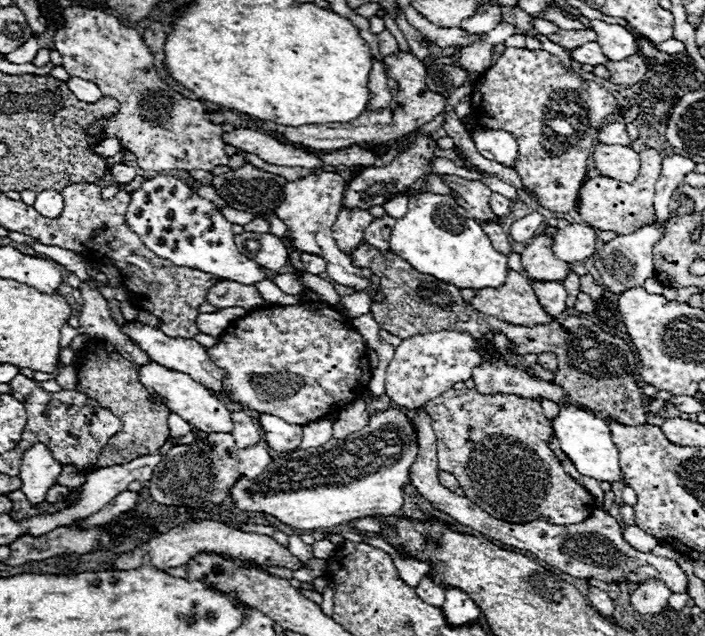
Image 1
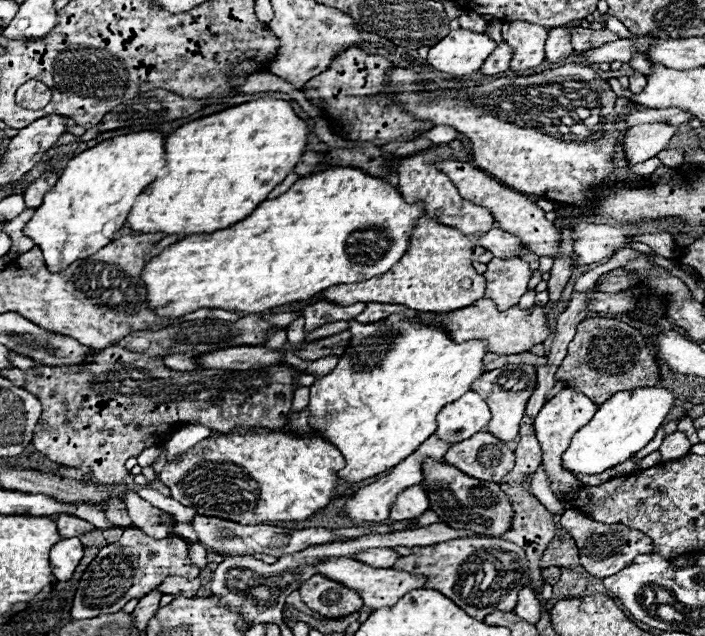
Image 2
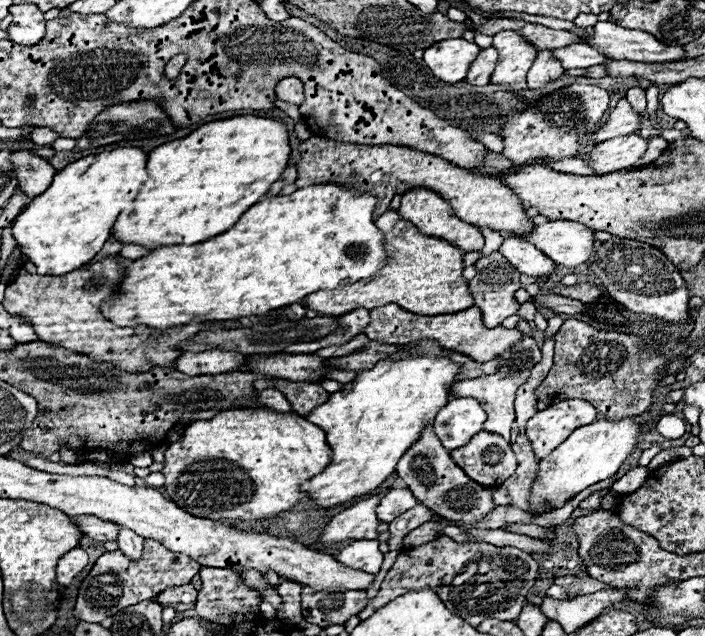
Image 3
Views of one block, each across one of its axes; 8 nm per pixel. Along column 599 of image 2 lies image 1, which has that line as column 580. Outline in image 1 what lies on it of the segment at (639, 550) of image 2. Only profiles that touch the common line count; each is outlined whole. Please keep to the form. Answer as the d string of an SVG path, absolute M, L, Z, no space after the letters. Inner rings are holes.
M420 408L420 410L406 410L406 416L416 422L418 430L418 458L416 464L410 470L412 476L412 486L434 504L434 508L450 514L454 520L458 520L464 526L470 526L484 536L490 536L494 540L500 540L502 544L514 546L518 550L528 550L536 554L540 560L548 562L550 566L574 576L574 578L598 578L604 582L638 582L642 584L646 578L658 578L664 580L670 592L686 592L688 590L688 578L680 570L680 566L664 556L656 554L642 554L634 550L622 536L620 524L606 514L604 510L594 508L594 514L584 522L578 522L574 526L556 526L546 520L534 520L526 524L512 524L512 522L502 522L480 510L476 504L472 504L466 496L458 496L450 490L446 490L438 482L438 456L436 456L436 436L430 426L430 416Z

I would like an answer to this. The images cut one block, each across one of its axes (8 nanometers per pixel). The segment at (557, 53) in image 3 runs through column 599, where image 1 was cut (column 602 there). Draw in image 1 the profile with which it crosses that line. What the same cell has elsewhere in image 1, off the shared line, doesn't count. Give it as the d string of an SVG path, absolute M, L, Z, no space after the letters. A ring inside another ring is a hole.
M588 42L588 44L572 50L572 60L580 62L580 64L590 64L590 66L608 62L606 56L602 54L602 48L598 46L598 42Z

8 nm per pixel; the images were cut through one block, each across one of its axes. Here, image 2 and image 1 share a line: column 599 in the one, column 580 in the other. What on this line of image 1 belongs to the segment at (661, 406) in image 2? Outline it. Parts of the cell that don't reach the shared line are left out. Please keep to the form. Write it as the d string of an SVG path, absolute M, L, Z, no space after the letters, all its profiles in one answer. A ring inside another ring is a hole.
M560 404L560 416L552 422L556 438L560 440L562 452L572 460L576 470L584 476L590 476L598 482L622 482L622 470L618 464L618 448L610 438L610 428L602 418L596 418L592 412L582 410L580 406Z

